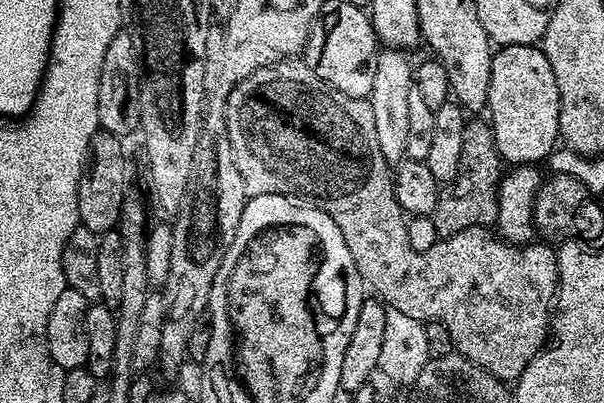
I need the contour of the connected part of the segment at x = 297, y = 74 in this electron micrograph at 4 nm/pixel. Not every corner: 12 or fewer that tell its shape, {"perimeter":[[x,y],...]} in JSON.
{"perimeter":[[302,60],[226,100],[247,195],[340,228],[389,309],[513,383],[558,256],[484,226],[408,244],[376,116]]}

